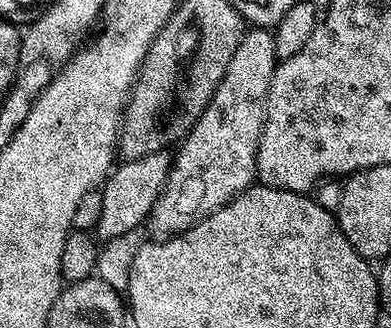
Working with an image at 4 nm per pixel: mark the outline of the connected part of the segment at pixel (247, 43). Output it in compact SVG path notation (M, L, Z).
M250 29L243 34L208 109L204 109L196 125L182 140L177 148L178 155L176 151L173 156L170 176L158 194L156 205L150 210L148 227L158 234L155 236L179 235L181 231L195 227L200 220L233 201L238 194L255 182L258 173L258 142L262 136L262 121L266 117L266 98L279 62L276 57L276 41L269 30Z

